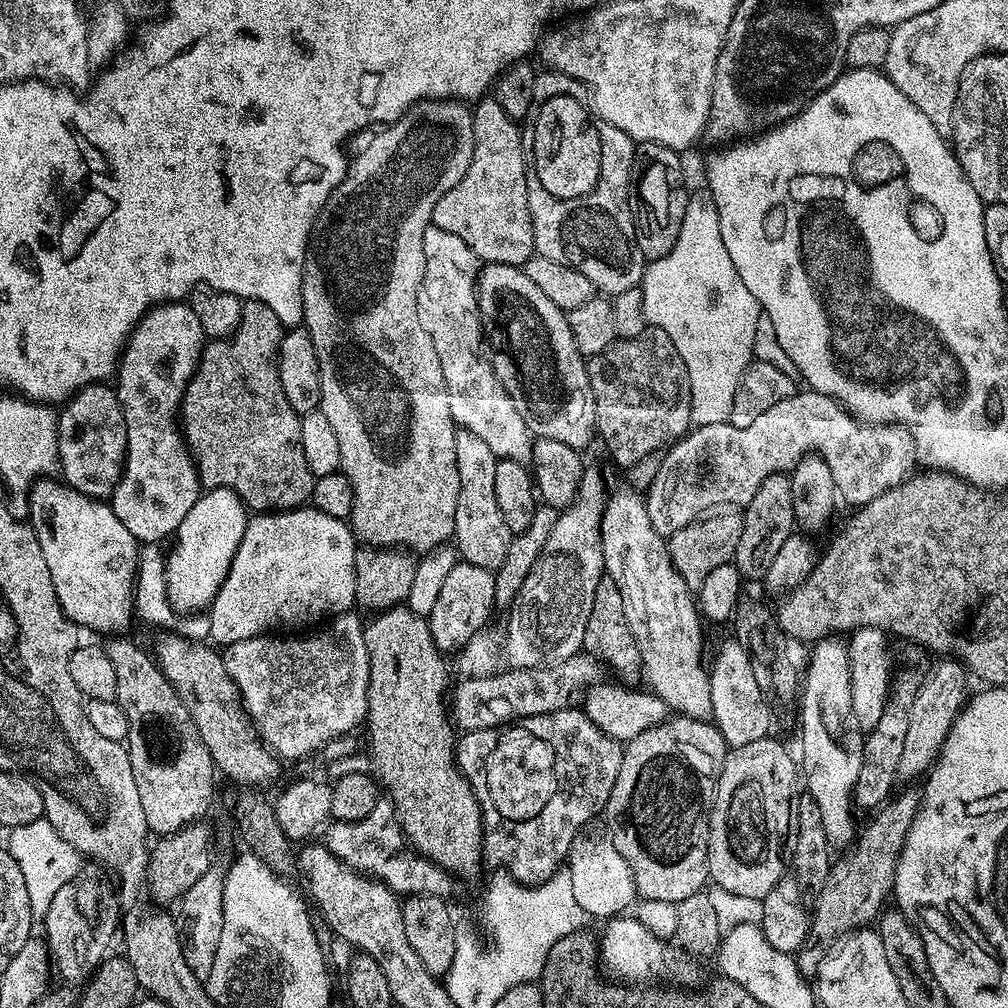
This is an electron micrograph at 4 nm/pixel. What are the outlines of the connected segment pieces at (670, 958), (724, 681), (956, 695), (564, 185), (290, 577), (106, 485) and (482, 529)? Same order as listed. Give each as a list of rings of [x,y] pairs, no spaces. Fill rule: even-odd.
[[[612,918],[605,924],[608,925],[604,928],[604,937],[601,935],[598,940],[598,956],[603,971],[607,975],[609,972],[613,981],[627,982],[632,986],[640,986],[645,982],[671,982],[676,986],[688,986],[684,984],[699,982],[700,968],[696,965],[699,963],[679,947],[650,934],[642,922],[635,918]]]
[[[729,638],[721,644],[714,658],[714,664],[711,663],[709,680],[711,682],[711,717],[729,747],[760,741],[769,735],[771,707],[760,691],[758,682],[755,681],[748,651],[739,640]]]
[[[940,658],[929,672],[923,673],[920,689],[916,691],[914,702],[910,706],[910,727],[906,729],[906,742],[902,745],[902,758],[898,761],[897,777],[901,781],[911,776],[921,776],[936,763],[940,748],[944,744],[946,734],[950,734],[950,726],[966,703],[964,696],[964,676],[966,669],[959,659]]]
[[[560,93],[543,101],[537,109],[534,136],[532,170],[545,195],[556,200],[569,200],[589,193],[597,185],[601,174],[601,138],[599,127],[592,122],[587,108],[569,93]]]
[[[301,506],[253,515],[242,534],[242,542],[238,542],[234,562],[230,562],[230,570],[206,612],[211,643],[227,646],[273,630],[304,630],[307,624],[319,625],[349,611],[356,602],[354,562],[357,551],[358,541],[351,527],[314,507]]]
[[[104,382],[87,384],[81,392],[77,392],[59,409],[58,415],[60,417],[58,422],[59,471],[62,474],[64,472],[63,483],[93,498],[111,497],[112,491],[116,489],[116,483],[120,480],[120,475],[124,472],[124,455],[126,454],[126,422],[122,414],[122,406],[116,397],[115,387]]]
[[[460,430],[456,434],[456,457],[458,458],[458,510],[454,510],[454,547],[459,559],[466,564],[498,569],[508,553],[514,533],[502,519],[498,510],[498,498],[494,496],[494,470],[498,457],[478,438],[478,434]]]

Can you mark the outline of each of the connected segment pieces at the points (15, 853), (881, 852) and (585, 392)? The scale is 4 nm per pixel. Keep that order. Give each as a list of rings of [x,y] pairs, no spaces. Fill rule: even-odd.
[[[40,819],[24,826],[18,826],[7,833],[6,847],[8,853],[18,862],[22,870],[22,878],[26,878],[26,894],[30,894],[30,902],[33,906],[47,906],[54,902],[54,894],[62,890],[70,881],[81,875],[80,863],[82,857],[76,849],[50,826],[46,819]]]
[[[912,788],[899,792],[875,809],[873,816],[876,817],[865,828],[859,829],[848,850],[850,852],[829,867],[828,877],[818,894],[816,907],[812,910],[810,936],[813,941],[832,942],[861,926],[871,925],[885,907],[884,899],[887,896],[889,899],[892,892],[906,834],[910,834],[910,826],[914,822],[916,811],[920,809],[921,793],[917,789],[916,792]]]
[[[485,263],[476,277],[476,297],[494,374],[510,398],[514,398],[514,406],[518,406],[524,415],[533,437],[554,438],[558,442],[566,442],[566,446],[584,450],[592,436],[594,440],[597,435],[596,399],[590,386],[588,365],[574,342],[566,313],[554,306],[554,302],[550,302],[534,282],[530,282],[530,278],[526,278],[523,267],[515,264]]]

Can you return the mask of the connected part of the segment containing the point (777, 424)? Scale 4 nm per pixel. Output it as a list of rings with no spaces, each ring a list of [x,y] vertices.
[[[797,390],[790,398],[782,398],[782,402],[770,406],[770,410],[754,418],[750,426],[739,428],[724,423],[693,427],[671,445],[663,453],[652,485],[646,490],[644,505],[650,514],[650,523],[660,536],[667,538],[682,530],[682,526],[692,524],[713,510],[748,504],[750,498],[758,494],[758,486],[762,486],[762,482],[766,482],[770,474],[791,473],[796,463],[809,454],[818,455],[828,463],[830,474],[834,474],[834,486],[839,499],[843,503],[845,500],[852,504],[851,506],[870,502],[878,498],[878,494],[898,486],[913,475],[918,464],[916,440],[900,424],[866,424],[863,420],[857,420],[847,408],[826,394]]]

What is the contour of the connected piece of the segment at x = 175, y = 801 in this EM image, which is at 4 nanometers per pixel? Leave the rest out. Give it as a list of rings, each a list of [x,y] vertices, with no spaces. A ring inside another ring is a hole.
[[[124,634],[113,635],[109,639],[112,641],[107,641],[103,647],[110,662],[114,662],[114,675],[118,681],[116,704],[128,719],[126,747],[130,770],[134,770],[134,786],[138,786],[138,802],[142,802],[142,814],[146,814],[149,833],[163,838],[182,830],[187,824],[205,819],[204,815],[212,804],[212,795],[216,792],[218,772],[210,758],[210,750],[206,750],[206,742],[202,742],[202,734],[198,734],[198,726],[194,726],[194,718],[190,718],[190,710],[186,710],[176,691],[157,667],[155,659],[149,653],[147,656],[128,638]]]

